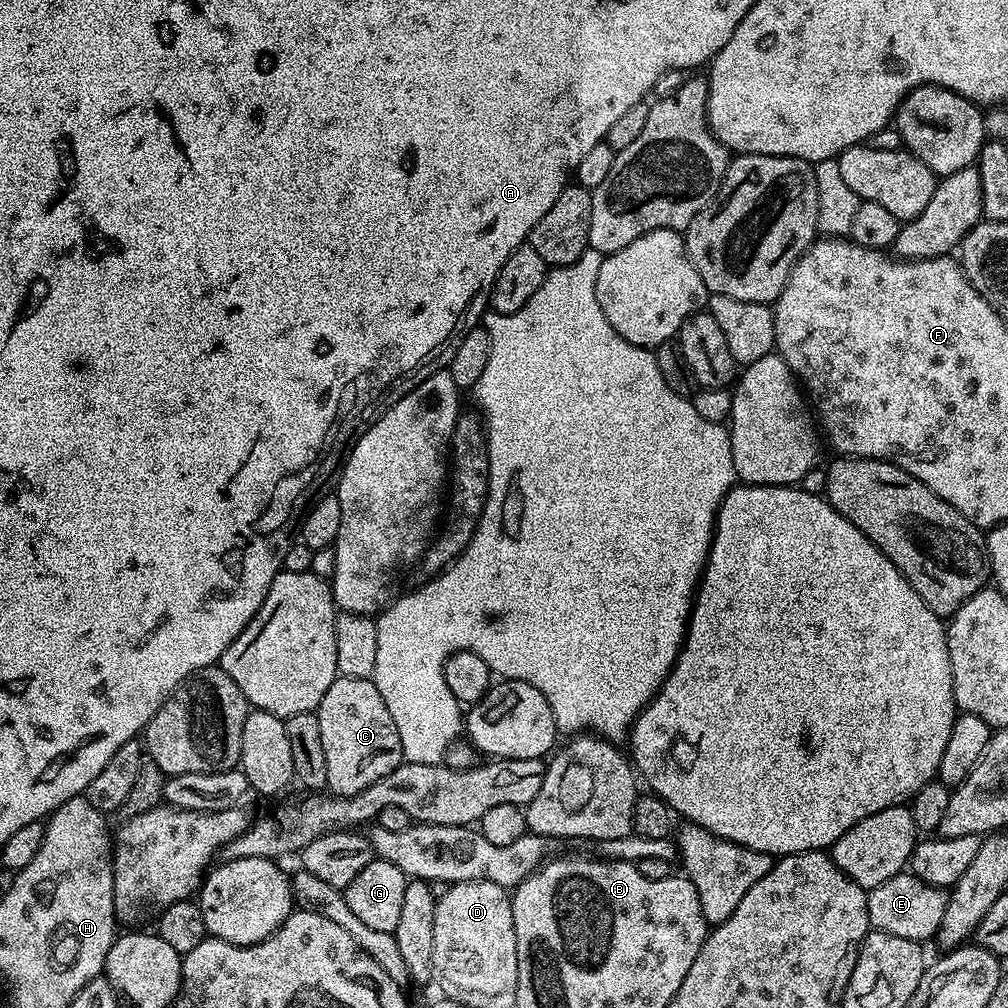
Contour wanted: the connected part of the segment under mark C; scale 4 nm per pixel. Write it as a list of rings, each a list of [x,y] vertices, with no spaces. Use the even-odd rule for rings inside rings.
[[[337,675],[336,680],[326,690],[320,707],[315,711],[322,730],[322,751],[326,754],[327,791],[334,796],[353,796],[358,790],[366,790],[366,786],[374,786],[378,778],[386,778],[390,770],[405,763],[402,754],[402,738],[398,738],[398,726],[394,726],[394,718],[386,702],[382,702],[382,694],[378,694],[378,686],[371,679],[346,678]]]

